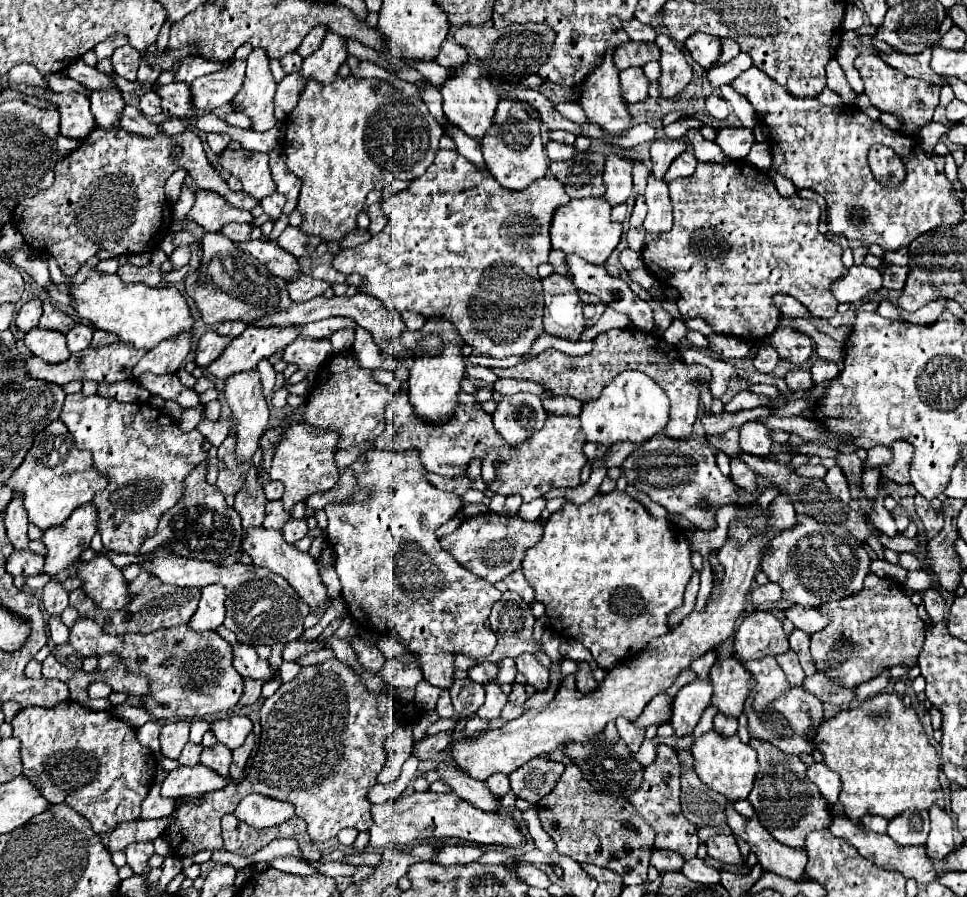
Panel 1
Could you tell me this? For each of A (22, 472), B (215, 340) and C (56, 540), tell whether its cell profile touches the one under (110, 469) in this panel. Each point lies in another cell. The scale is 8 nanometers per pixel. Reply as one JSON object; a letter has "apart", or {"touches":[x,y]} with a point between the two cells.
{"A":{"touches":[90,453]},"B":"apart","C":{"touches":[96,515]}}

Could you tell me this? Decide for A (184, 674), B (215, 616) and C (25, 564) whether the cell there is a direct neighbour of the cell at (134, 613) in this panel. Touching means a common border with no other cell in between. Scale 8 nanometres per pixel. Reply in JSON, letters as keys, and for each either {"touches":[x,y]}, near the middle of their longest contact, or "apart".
{"A":{"touches":[129,632]},"B":{"touches":[197,606]},"C":"apart"}

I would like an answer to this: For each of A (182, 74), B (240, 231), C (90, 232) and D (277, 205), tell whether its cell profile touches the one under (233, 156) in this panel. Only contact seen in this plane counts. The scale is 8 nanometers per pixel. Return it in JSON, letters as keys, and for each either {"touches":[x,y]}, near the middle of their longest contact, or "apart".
{"A":"apart","B":"apart","C":{"touches":[250,195]},"D":{"touches":[267,195]}}

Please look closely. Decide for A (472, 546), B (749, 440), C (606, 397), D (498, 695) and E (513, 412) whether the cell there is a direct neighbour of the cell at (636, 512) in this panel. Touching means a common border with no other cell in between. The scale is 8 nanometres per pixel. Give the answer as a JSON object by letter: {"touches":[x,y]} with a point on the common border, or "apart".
{"A":{"touches":[533,545]},"B":"apart","C":"apart","D":"apart","E":"apart"}

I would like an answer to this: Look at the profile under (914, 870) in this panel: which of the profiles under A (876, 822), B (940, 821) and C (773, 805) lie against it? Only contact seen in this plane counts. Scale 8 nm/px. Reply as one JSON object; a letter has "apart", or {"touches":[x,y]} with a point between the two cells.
{"A":{"touches":[870,829]},"B":{"touches":[927,853]},"C":{"touches":[831,820]}}

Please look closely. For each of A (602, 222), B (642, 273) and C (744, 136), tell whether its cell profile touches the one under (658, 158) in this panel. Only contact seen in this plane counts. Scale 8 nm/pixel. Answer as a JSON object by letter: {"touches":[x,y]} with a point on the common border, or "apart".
{"A":"apart","B":"apart","C":"apart"}

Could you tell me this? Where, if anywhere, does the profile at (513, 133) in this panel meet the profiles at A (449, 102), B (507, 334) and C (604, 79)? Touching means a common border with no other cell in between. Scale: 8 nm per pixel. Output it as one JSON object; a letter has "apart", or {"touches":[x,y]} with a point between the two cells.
{"A":{"touches":[492,119]},"B":{"touches":[508,188]},"C":"apart"}

